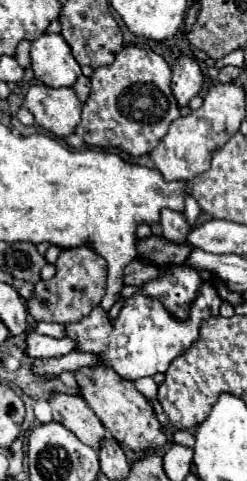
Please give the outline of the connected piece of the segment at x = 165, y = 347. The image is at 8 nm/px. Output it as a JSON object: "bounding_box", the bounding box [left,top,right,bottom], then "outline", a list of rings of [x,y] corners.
{"bounding_box":[66,283,222,381],"outline":[[[204,283],[198,299],[192,303],[190,317],[186,321],[178,321],[162,307],[158,299],[135,293],[126,300],[118,319],[110,321],[104,309],[92,309],[90,315],[66,325],[66,337],[76,341],[76,351],[94,353],[102,365],[116,369],[122,379],[136,381],[142,377],[152,377],[154,373],[164,373],[172,359],[198,339],[200,321],[218,315],[220,303],[222,299],[218,299],[214,287]]]}

